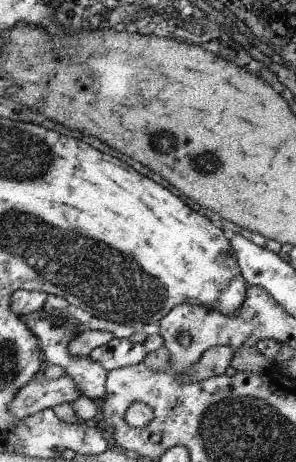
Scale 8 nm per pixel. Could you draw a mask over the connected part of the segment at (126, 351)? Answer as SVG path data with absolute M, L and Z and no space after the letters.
M109 339L109 343L93 349L89 359L99 363L107 373L133 367L145 361L145 347L141 339Z

